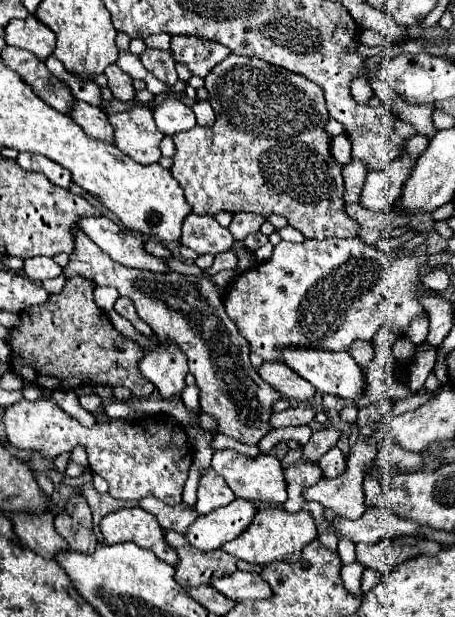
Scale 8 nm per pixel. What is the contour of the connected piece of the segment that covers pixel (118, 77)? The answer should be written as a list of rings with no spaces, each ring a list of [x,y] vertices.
[[[111,64],[107,70],[105,70],[107,78],[109,78],[109,88],[111,92],[115,94],[115,98],[123,100],[123,102],[129,102],[135,98],[135,88],[133,88],[133,78],[123,72],[117,64]]]

